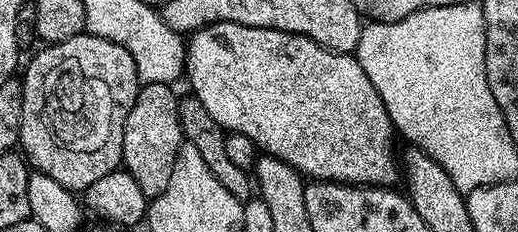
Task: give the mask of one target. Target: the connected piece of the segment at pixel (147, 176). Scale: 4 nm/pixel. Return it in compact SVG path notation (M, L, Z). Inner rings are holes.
M141 84L122 131L122 168L134 175L138 187L142 187L142 195L150 199L166 191L174 171L174 159L178 159L178 151L185 144L180 126L180 97L172 88L171 84Z

